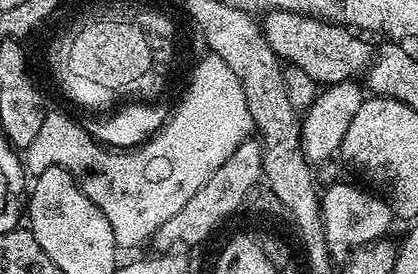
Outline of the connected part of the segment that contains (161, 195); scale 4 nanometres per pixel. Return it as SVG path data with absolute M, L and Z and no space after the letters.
M207 52L196 61L196 64L189 70L188 80L186 82L186 94L180 103L179 109L175 114L168 117L166 123L158 130L149 140L141 145L133 148L123 148L119 151L117 148L107 147L95 140L95 137L89 131L85 124L73 121L66 113L47 112L44 123L40 126L40 131L36 135L36 139L32 139L30 146L24 150L24 168L27 174L37 175L43 173L49 165L59 165L60 168L68 170L77 181L78 186L84 191L84 195L88 195L88 199L92 199L92 203L96 203L96 207L100 207L100 211L104 215L104 219L108 219L108 223L112 227L112 235L114 236L114 244L119 250L125 251L133 245L142 245L153 238L154 233L160 227L160 223L168 223L168 219L172 219L172 215L176 215L176 211L180 211L180 207L184 207L184 203L188 203L188 199L192 199L192 195L196 195L196 191L200 191L200 187L206 180L214 174L216 167L220 167L220 163L224 163L224 159L228 159L228 155L232 155L232 151L236 151L236 147L240 147L240 143L244 143L255 132L254 120L248 111L248 103L242 94L240 87L240 79L236 79L234 73L228 71L228 63L224 63L224 59L220 59L215 53Z

